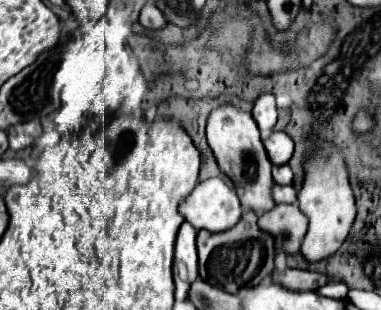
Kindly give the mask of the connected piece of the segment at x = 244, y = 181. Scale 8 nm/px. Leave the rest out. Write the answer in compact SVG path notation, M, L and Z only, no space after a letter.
M221 104L211 110L209 120L207 120L207 142L217 158L219 168L233 180L237 196L241 200L241 206L257 210L269 210L273 208L271 200L271 160L265 152L265 146L259 136L259 128L251 116L251 112L241 110L239 106L233 104Z

